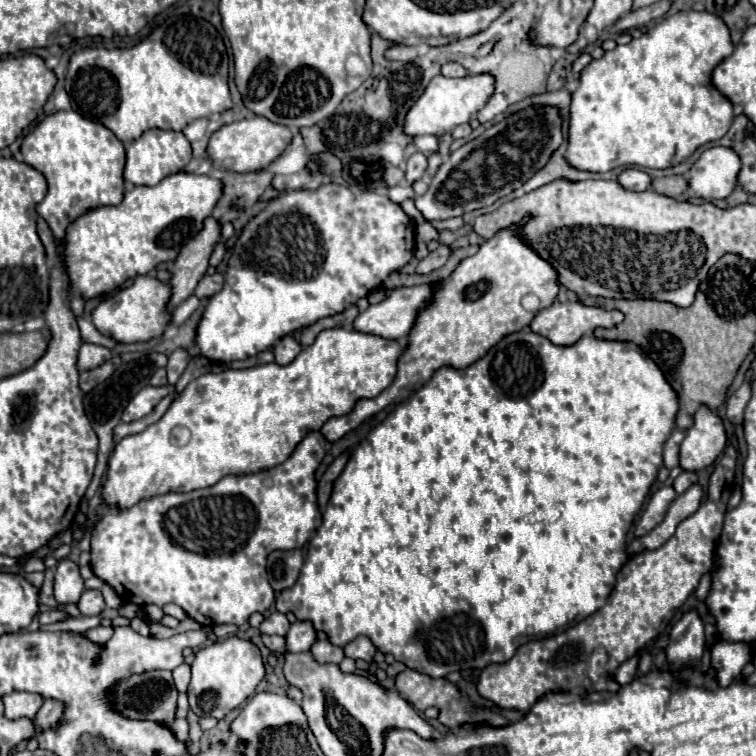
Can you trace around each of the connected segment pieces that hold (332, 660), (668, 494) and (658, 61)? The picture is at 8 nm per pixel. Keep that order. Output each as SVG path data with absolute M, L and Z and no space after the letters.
M328 640L316 642L310 648L310 652L312 652L314 660L320 662L320 664L340 664L342 658L344 658L344 650L338 648L338 646L332 646Z
M664 486L660 490L656 490L650 496L650 500L648 500L648 504L646 504L646 508L644 508L642 516L640 516L640 522L638 522L634 534L636 536L644 536L652 528L656 528L664 520L666 512L668 512L668 506L672 504L674 498L676 498L676 492L674 492L672 486Z
M678 12L640 38L616 46L580 72L580 86L572 94L566 160L576 170L610 172L614 168L668 168L690 158L700 146L720 140L732 124L732 104L712 86L712 70L734 52L726 24L708 12Z

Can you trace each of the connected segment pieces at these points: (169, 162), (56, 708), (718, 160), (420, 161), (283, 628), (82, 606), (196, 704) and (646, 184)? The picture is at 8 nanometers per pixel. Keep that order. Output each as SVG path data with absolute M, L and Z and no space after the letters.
M148 130L138 140L126 144L124 180L132 182L134 186L156 186L162 178L184 170L184 166L190 162L190 158L192 158L190 142L184 138L182 132Z
M44 700L42 708L38 710L38 714L34 716L34 724L36 724L36 732L42 732L50 726L54 726L60 718L62 718L62 704L56 700Z
M710 148L690 168L690 188L698 198L724 200L738 186L740 166L742 160L732 148Z
M416 152L408 158L406 162L406 182L412 184L416 180L420 180L426 172L426 156L422 152Z
M272 612L262 624L260 624L260 632L262 634L278 634L278 636L286 636L290 628L290 622L284 614L280 612Z
M84 590L84 594L78 600L78 610L82 616L98 616L104 610L100 590Z
M226 638L212 642L204 648L200 648L192 662L192 682L188 688L188 700L190 710L196 716L212 716L212 718L224 718L228 712L238 708L246 698L250 698L264 678L264 662L260 656L260 650L242 638Z
M636 168L624 170L624 172L618 176L618 182L620 182L626 190L634 190L634 192L644 192L644 190L650 190L650 188L652 188L652 178L650 178L646 172L636 170Z

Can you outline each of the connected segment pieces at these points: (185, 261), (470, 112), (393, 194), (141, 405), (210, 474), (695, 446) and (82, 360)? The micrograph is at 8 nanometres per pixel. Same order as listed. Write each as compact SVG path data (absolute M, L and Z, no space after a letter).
M208 216L204 220L202 230L180 250L180 256L172 264L172 298L170 298L170 310L174 310L180 302L184 302L188 296L194 294L194 288L204 278L208 270L208 260L214 252L214 246L222 238L222 224Z
M478 74L478 76L466 76L466 78L444 78L436 76L430 80L426 86L424 94L412 104L408 110L402 130L404 134L418 138L418 136L442 136L446 132L452 132L456 126L468 122L490 98L494 92L494 82L488 74Z
M394 186L394 188L388 188L388 198L392 202L400 204L406 198L414 198L414 190L412 190L412 186Z
M144 386L126 406L124 414L122 414L122 422L134 422L140 420L142 416L150 414L154 410L154 406L172 390L172 386L162 386L162 388L154 388L154 386Z
M330 328L322 330L312 346L304 348L288 366L264 364L246 370L232 370L212 374L206 372L192 380L184 392L172 402L160 422L148 426L144 432L126 436L114 446L108 462L108 478L102 488L104 500L120 508L130 508L142 498L152 498L168 492L192 492L208 488L228 474L256 474L270 470L296 450L304 440L306 430L320 430L332 416L346 416L358 400L376 398L396 378L398 358L404 354L406 344L386 340L358 330Z
M702 406L694 414L694 426L680 444L680 468L686 472L700 472L718 458L724 446L726 432L722 420Z
M84 342L80 348L80 354L78 354L78 368L80 370L94 370L94 368L102 366L104 362L108 362L110 358L112 358L112 352L108 348Z

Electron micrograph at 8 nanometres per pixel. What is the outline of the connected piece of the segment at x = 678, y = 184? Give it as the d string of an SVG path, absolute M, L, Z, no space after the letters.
M664 176L654 180L654 190L658 194L672 196L676 200L686 200L686 190L688 190L688 180L686 176Z

